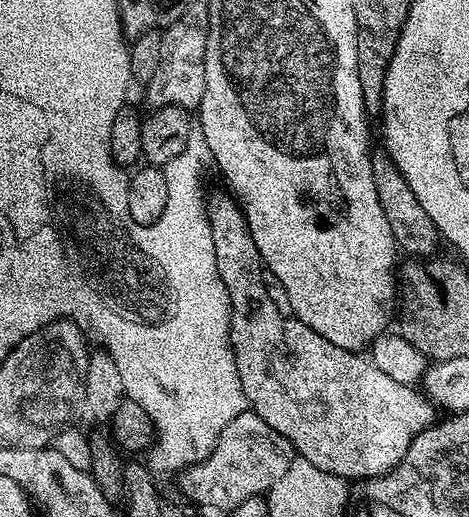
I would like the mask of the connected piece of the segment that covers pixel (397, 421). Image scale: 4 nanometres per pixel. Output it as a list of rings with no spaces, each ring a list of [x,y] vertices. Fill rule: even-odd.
[[[226,197],[220,202],[214,203],[212,201],[210,203],[207,219],[213,232],[213,252],[215,253],[217,272],[221,276],[221,284],[225,284],[225,292],[231,305],[231,350],[235,353],[237,372],[241,380],[241,388],[247,397],[248,407],[254,410],[257,416],[261,416],[261,420],[265,420],[265,424],[269,424],[269,428],[273,428],[273,432],[285,436],[285,440],[289,440],[289,444],[295,449],[296,455],[309,460],[315,468],[320,468],[331,475],[336,475],[344,480],[352,480],[351,478],[353,478],[352,481],[360,482],[369,478],[378,478],[387,474],[388,471],[394,470],[396,464],[407,455],[407,449],[411,447],[416,436],[436,421],[436,407],[415,386],[402,386],[397,384],[397,380],[385,376],[385,372],[381,372],[381,368],[373,365],[362,353],[337,348],[337,344],[329,344],[329,340],[325,340],[325,336],[313,332],[313,328],[309,328],[298,318],[277,312],[277,304],[273,304],[273,300],[269,300],[269,292],[263,282],[265,267],[263,259],[259,256],[257,244],[249,232],[249,224],[234,197]]]

